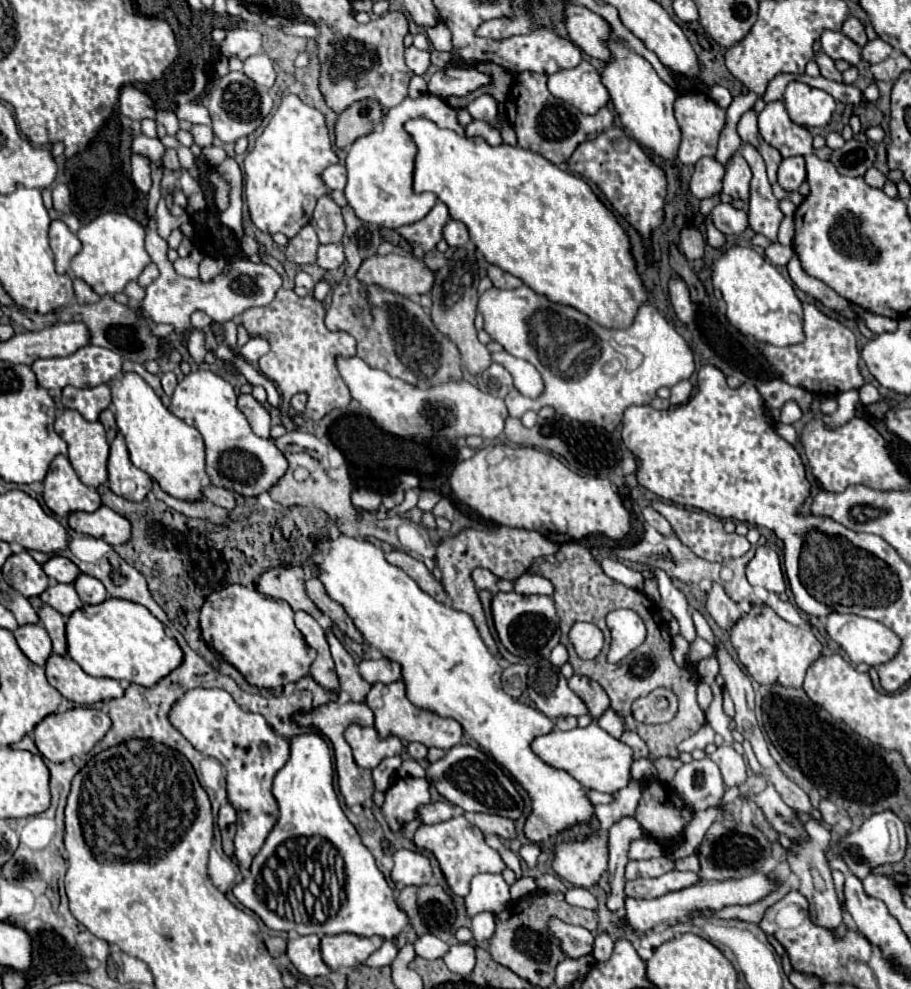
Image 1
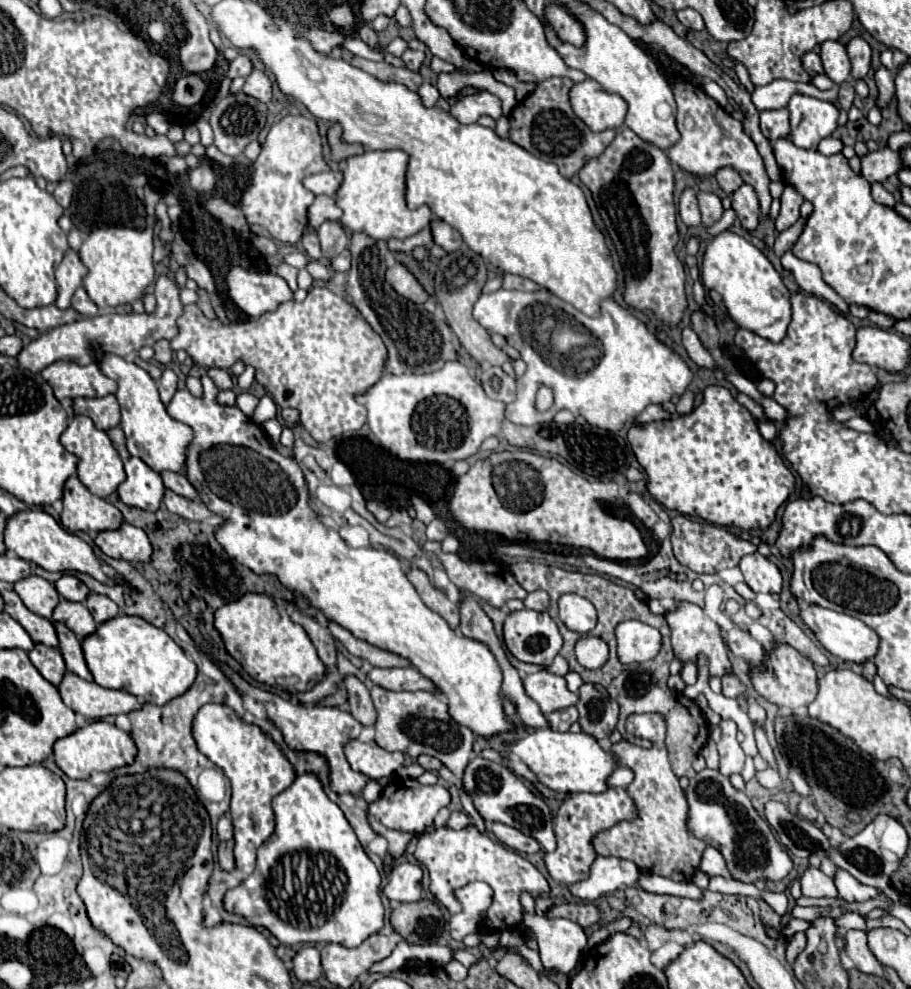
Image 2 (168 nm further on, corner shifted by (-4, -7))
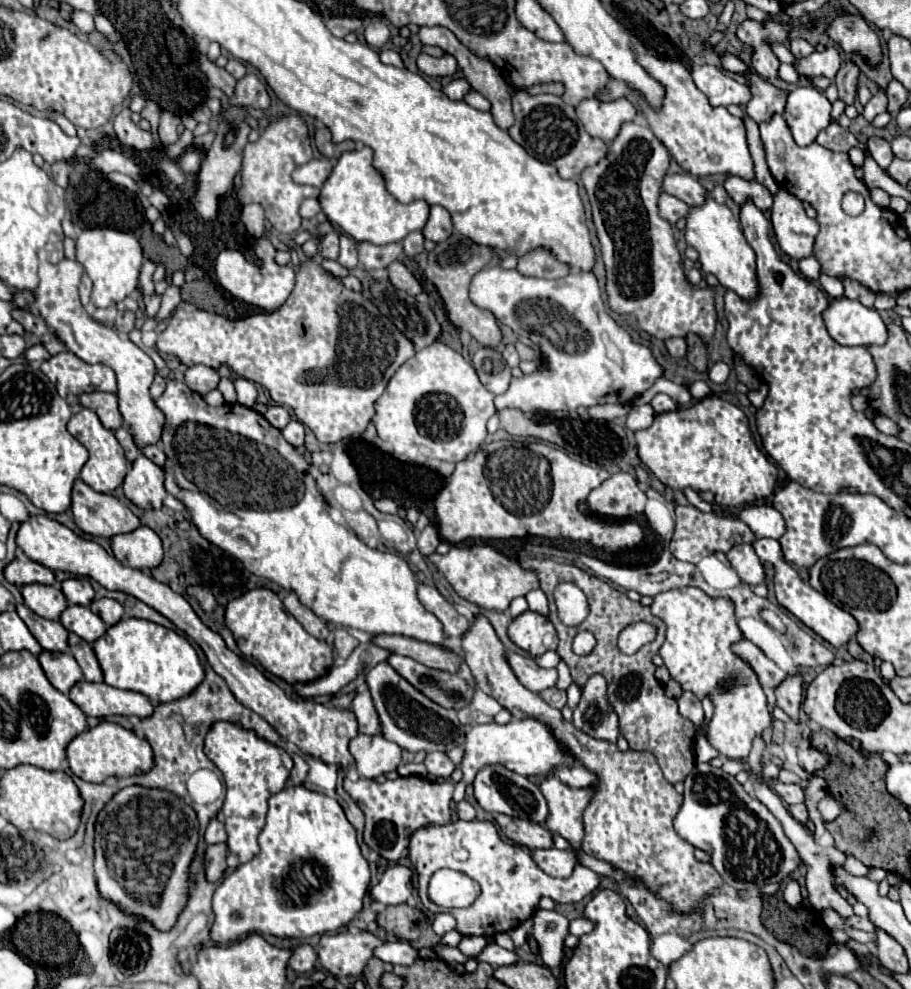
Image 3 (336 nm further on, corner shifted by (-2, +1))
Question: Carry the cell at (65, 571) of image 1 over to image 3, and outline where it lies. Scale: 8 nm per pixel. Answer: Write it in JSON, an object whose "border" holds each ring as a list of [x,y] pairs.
{"border":[[[68,578],[62,582],[62,592],[70,604],[90,604],[94,598],[94,590],[88,578]]]}

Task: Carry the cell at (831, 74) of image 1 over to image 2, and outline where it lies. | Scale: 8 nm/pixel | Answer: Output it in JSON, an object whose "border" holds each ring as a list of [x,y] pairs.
{"border":[[[806,52],[802,56],[802,66],[804,70],[814,76],[814,74],[822,74],[822,62],[820,62],[820,56],[816,52]]]}

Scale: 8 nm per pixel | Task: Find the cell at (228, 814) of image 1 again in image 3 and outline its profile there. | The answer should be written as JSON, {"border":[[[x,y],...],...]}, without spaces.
{"border":[[[214,816],[206,828],[206,834],[204,834],[206,842],[208,844],[218,844],[218,842],[226,842],[226,830],[224,830],[224,824]]]}

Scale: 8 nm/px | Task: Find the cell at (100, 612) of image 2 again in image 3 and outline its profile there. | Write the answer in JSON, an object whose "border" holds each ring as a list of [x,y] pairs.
{"border":[[[98,598],[98,600],[92,600],[90,610],[92,610],[94,614],[98,614],[98,616],[106,622],[106,626],[116,624],[116,622],[122,618],[122,614],[124,614],[122,604],[116,602],[116,600],[112,600],[112,598]]]}

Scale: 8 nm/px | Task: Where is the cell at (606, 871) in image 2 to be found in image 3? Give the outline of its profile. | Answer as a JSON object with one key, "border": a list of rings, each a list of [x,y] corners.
{"border":[[[498,814],[496,822],[500,826],[500,830],[514,842],[520,846],[514,846],[510,842],[504,842],[496,830],[496,826],[492,822],[480,822],[480,820],[456,820],[456,822],[448,822],[444,826],[428,826],[428,828],[420,828],[412,834],[410,838],[410,860],[416,866],[418,872],[418,892],[422,898],[422,904],[426,908],[434,908],[432,900],[428,898],[428,882],[432,878],[432,874],[440,868],[452,868],[458,872],[468,874],[470,878],[474,878],[480,888],[482,894],[480,898],[476,898],[468,908],[460,908],[460,910],[450,910],[454,914],[454,918],[458,920],[456,930],[466,934],[466,936],[494,936],[496,932],[508,932],[516,926],[520,926],[534,910],[534,906],[538,906],[538,900],[544,896],[552,898],[554,902],[580,902],[584,896],[592,894],[602,878],[600,874],[596,874],[594,870],[588,870],[586,866],[576,866],[574,874],[570,878],[554,878],[548,876],[546,872],[542,872],[536,862],[532,860],[530,852],[524,850],[522,846],[536,850],[536,848],[550,848],[552,846],[552,834],[548,828],[534,824],[530,820],[518,820],[518,818],[510,818],[506,814]]]}

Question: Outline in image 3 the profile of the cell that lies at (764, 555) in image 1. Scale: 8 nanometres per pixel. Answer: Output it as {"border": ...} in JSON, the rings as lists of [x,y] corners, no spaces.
{"border":[[[750,544],[734,546],[726,556],[728,556],[732,568],[740,574],[742,582],[756,586],[756,584],[762,584],[766,580],[764,564],[760,562],[760,558],[756,556],[756,552],[752,550]]]}

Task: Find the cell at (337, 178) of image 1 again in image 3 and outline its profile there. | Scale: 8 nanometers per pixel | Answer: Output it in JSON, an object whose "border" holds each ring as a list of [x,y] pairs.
{"border":[[[310,160],[308,164],[304,164],[304,166],[298,166],[294,172],[292,172],[292,178],[294,178],[294,182],[298,182],[298,184],[310,184],[310,186],[316,186],[316,188],[320,188],[324,182],[326,182],[326,178],[328,178],[328,174],[332,172],[332,162],[330,160]]]}

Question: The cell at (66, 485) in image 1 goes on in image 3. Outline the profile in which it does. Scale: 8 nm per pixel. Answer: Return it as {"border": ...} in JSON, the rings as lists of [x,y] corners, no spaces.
{"border":[[[76,480],[72,488],[72,518],[82,532],[104,538],[132,532],[140,526],[128,506],[120,504],[112,494],[94,492],[82,480]]]}

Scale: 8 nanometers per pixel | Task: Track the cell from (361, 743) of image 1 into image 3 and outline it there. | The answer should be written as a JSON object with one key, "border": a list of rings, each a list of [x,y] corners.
{"border":[[[358,734],[350,742],[350,754],[356,760],[360,778],[376,778],[396,770],[400,764],[400,752],[402,748],[394,742],[388,742],[384,736]]]}

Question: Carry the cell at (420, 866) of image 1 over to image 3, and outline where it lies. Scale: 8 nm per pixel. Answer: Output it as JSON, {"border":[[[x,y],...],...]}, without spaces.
{"border":[[[404,864],[390,866],[382,880],[370,890],[372,898],[382,904],[402,904],[412,894],[412,870]]]}

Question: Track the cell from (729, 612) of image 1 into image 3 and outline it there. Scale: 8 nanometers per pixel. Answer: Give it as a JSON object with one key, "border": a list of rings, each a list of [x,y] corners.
{"border":[[[742,638],[740,642],[736,642],[736,646],[732,646],[734,654],[740,654],[740,658],[744,658],[744,662],[748,662],[752,666],[752,670],[756,672],[756,676],[760,678],[760,684],[764,688],[776,688],[784,678],[786,672],[780,670],[776,666],[774,660],[770,660],[756,644],[752,644],[748,638]]]}

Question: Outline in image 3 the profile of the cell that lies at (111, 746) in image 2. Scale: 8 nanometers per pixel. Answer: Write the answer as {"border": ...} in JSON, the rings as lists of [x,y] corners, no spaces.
{"border":[[[106,720],[72,738],[66,746],[66,758],[70,762],[70,770],[86,782],[102,782],[108,776],[142,774],[152,768],[150,744],[144,738],[138,738],[132,730],[126,730],[120,724]]]}

